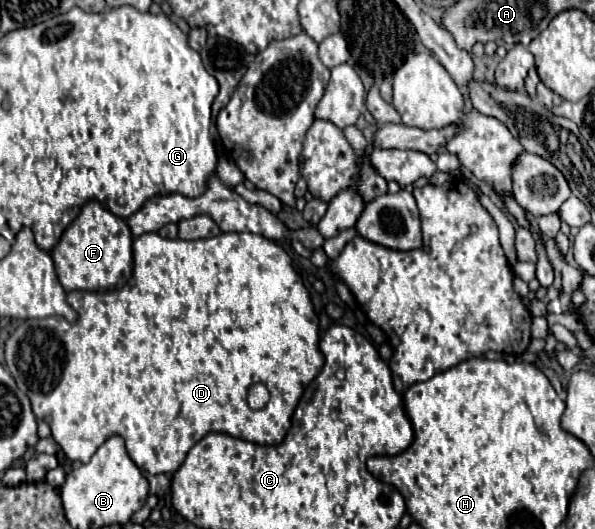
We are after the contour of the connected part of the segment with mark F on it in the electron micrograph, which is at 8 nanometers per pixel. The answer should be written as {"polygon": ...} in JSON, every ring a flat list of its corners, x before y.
{"polygon":[[91,200,83,206,81,214,63,232,59,244,51,250,59,282,65,292,71,290,109,290,121,288,133,274,133,234,127,222,99,202]]}

